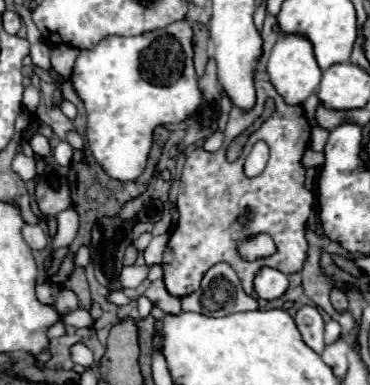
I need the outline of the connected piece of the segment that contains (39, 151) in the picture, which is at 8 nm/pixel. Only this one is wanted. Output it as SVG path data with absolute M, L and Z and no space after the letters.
M39 133L31 137L31 147L33 147L35 155L39 155L39 157L49 157L49 155L51 155L49 139L47 139L47 137L43 137L43 135L39 135Z

